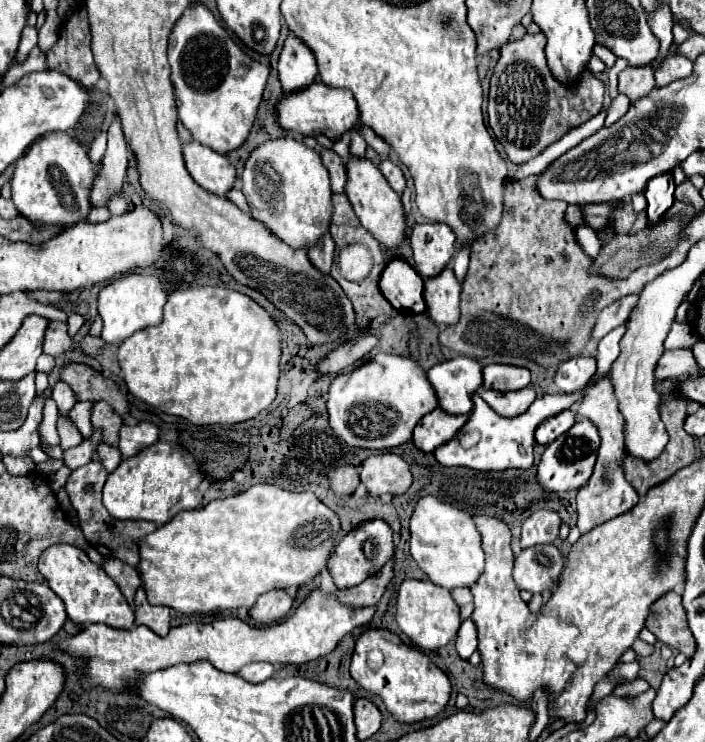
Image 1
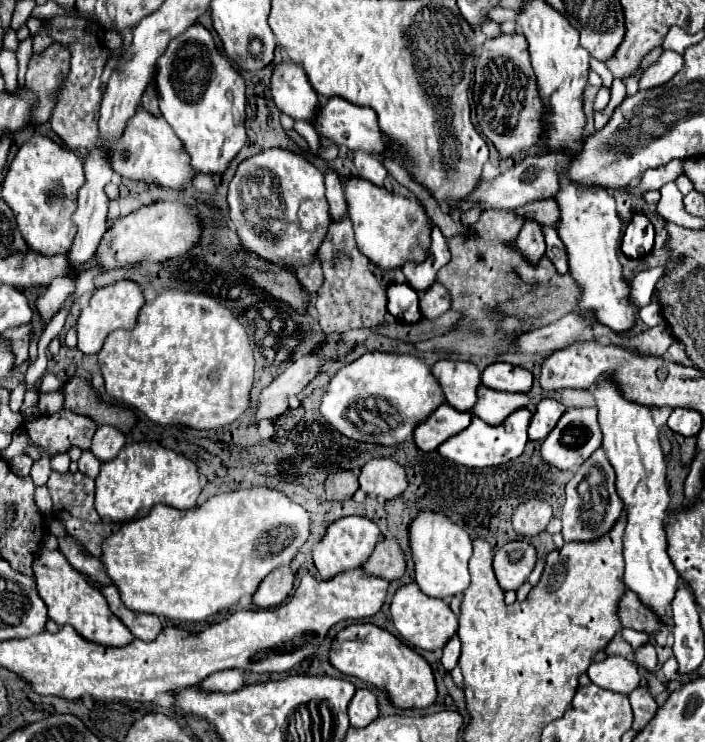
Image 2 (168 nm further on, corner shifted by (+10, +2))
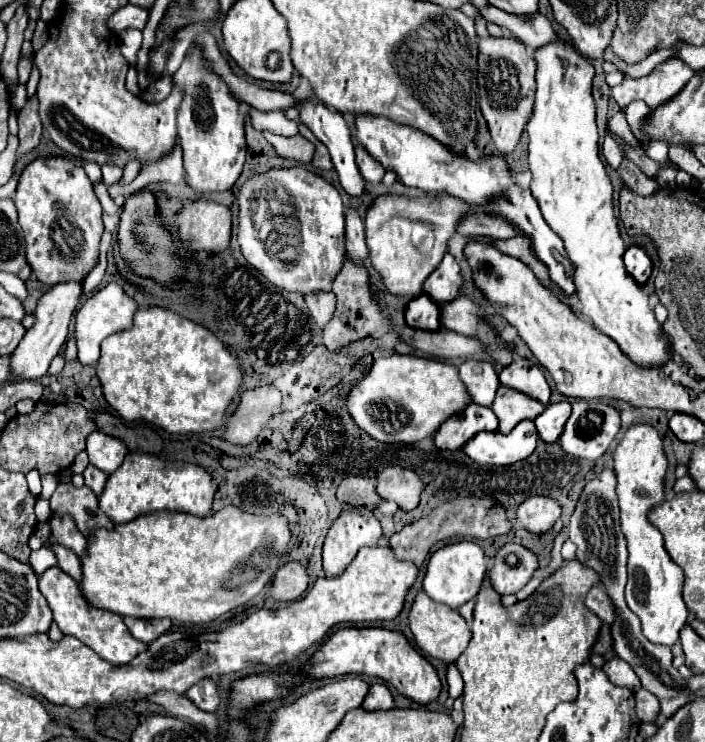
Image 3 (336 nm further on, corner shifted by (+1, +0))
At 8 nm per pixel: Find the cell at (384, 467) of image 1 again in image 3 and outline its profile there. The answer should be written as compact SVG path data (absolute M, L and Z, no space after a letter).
M387 467L377 477L377 493L381 499L395 501L403 511L411 511L419 505L423 481L417 473L401 467Z

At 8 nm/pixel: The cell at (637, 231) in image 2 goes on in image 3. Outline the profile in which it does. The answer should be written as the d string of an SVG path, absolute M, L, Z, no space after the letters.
M637 245L629 247L629 249L625 251L625 265L627 265L627 273L629 273L637 283L641 283L641 287L643 287L643 285L647 283L649 275L651 275L651 269L653 269L653 263L651 263L651 259L647 257L647 253L645 253L641 247L637 247Z

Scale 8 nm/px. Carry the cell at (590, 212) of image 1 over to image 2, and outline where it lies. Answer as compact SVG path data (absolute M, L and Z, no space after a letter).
M554 199L528 203L518 209L518 215L528 215L528 219L536 219L546 226L558 227L558 205L554 203Z

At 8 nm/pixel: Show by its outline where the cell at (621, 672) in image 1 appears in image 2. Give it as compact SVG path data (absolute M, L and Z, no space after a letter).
M650 643L638 647L634 651L634 655L632 655L632 663L638 665L638 667L644 667L646 671L654 669L656 667L656 651L654 651L654 647Z

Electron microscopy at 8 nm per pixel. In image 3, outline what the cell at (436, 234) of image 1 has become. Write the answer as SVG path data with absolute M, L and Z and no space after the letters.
M445 253L439 267L425 279L423 291L433 301L443 305L457 299L461 295L461 287L463 287L463 277L459 271L459 263L449 253Z

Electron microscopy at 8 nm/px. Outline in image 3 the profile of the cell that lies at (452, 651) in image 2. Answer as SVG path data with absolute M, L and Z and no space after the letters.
M449 665L449 669L447 669L447 683L449 683L449 697L451 699L457 699L463 693L463 681L461 681L459 671L455 671L455 669L457 669L455 665Z

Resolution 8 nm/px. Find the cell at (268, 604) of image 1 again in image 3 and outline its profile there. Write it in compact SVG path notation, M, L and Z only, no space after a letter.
M289 561L277 569L273 585L269 589L269 599L277 603L289 603L299 599L309 585L309 575L299 561Z

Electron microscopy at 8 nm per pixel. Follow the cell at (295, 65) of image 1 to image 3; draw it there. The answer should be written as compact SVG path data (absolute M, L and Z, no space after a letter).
M303 101L299 103L299 115L301 115L301 121L315 133L315 137L327 145L329 153L331 153L331 161L333 161L333 167L339 175L339 183L341 187L351 195L351 197L361 197L365 193L365 181L357 169L357 163L355 163L355 149L353 149L353 141L351 141L351 131L343 119L343 115L335 109L329 109L327 105L311 105L309 101Z

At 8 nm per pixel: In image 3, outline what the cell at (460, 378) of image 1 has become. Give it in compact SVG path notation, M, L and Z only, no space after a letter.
M467 359L459 365L459 373L467 391L471 393L473 403L489 407L495 399L495 391L499 387L499 377L491 361L475 361Z

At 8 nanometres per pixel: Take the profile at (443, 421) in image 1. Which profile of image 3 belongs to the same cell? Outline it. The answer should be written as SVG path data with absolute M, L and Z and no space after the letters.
M469 403L463 413L447 419L439 427L435 435L435 445L439 449L461 449L471 437L481 431L497 431L497 417L491 407Z

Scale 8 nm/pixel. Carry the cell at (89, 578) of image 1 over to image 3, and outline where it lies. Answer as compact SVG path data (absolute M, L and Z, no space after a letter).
M51 567L43 575L39 575L39 591L47 599L51 611L53 611L53 621L59 625L61 633L77 637L81 643L85 643L87 647L91 647L105 661L109 661L113 665L127 665L133 657L137 657L139 653L147 651L149 645L137 641L127 631L127 627L125 627L125 623L123 623L123 619L119 615L87 605L85 599L83 599L83 595L79 593L77 581L71 579L59 567Z

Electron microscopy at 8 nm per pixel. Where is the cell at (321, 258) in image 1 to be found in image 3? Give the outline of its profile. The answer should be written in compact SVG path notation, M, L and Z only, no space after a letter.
M321 291L309 293L305 297L305 303L307 303L309 313L315 319L315 323L323 329L335 311L335 295L333 293L321 293Z

